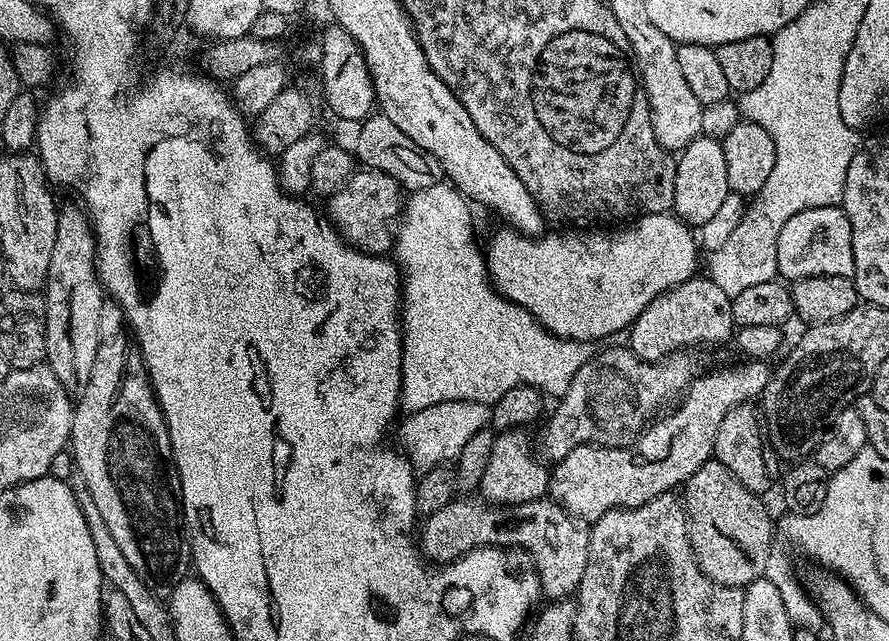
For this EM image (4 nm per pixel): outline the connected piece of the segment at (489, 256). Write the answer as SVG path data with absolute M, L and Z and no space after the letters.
M662 212L639 217L621 228L624 229L620 233L612 232L616 230L556 230L560 232L550 233L551 231L549 231L547 234L541 234L535 238L521 236L515 230L496 232L492 236L492 241L488 244L488 252L486 248L486 271L490 277L490 283L504 299L509 300L511 304L516 304L519 308L524 308L546 331L558 334L564 340L593 342L592 340L606 339L608 332L622 331L621 333L623 333L626 326L631 325L635 316L642 308L645 308L649 300L654 299L659 293L670 290L673 284L686 282L694 275L697 271L696 252L698 253L698 240L693 229L684 221L676 219L675 215Z

